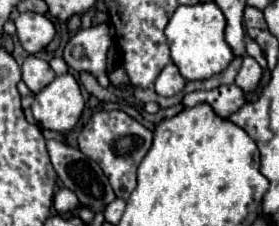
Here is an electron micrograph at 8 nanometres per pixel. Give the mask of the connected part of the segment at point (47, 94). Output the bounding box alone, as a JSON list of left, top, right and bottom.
[32,73,85,133]

